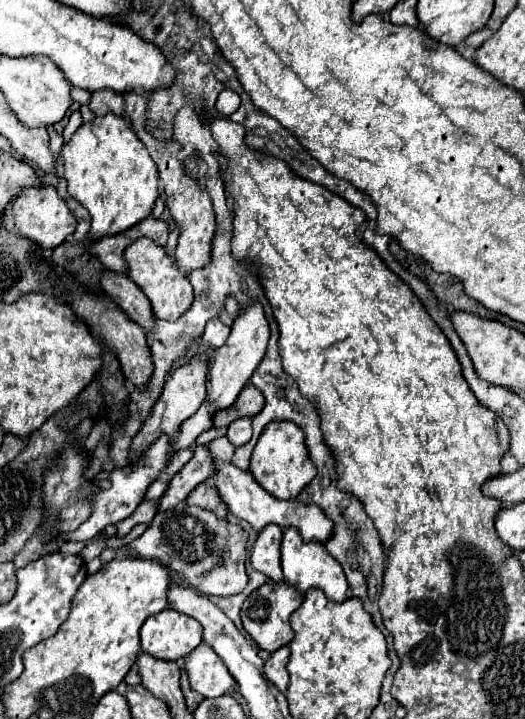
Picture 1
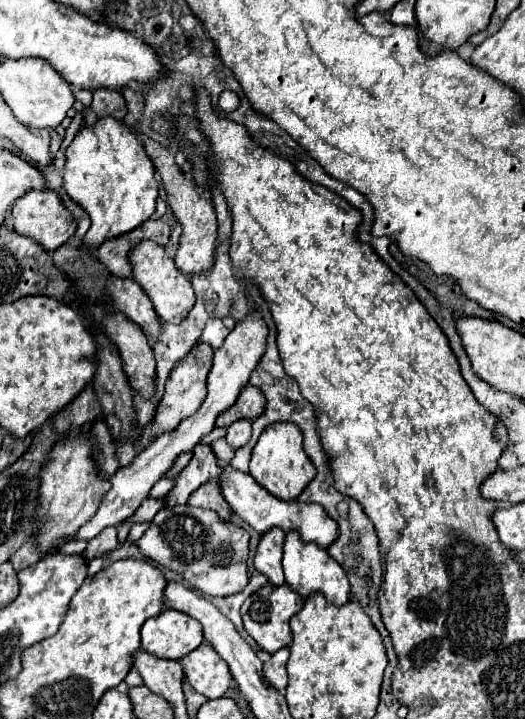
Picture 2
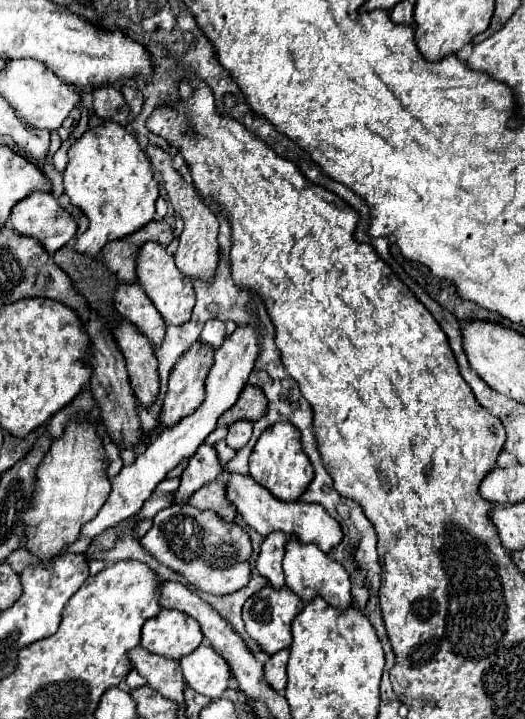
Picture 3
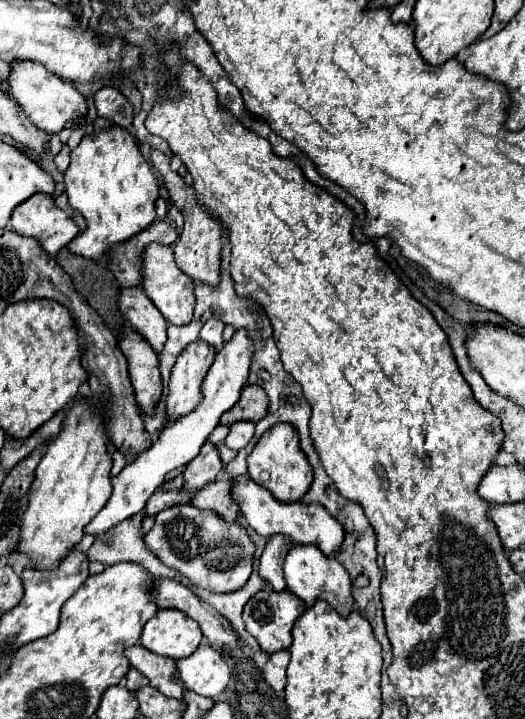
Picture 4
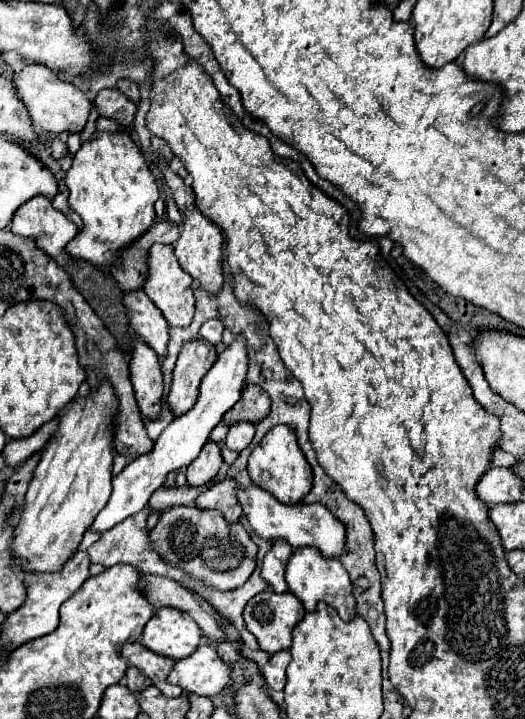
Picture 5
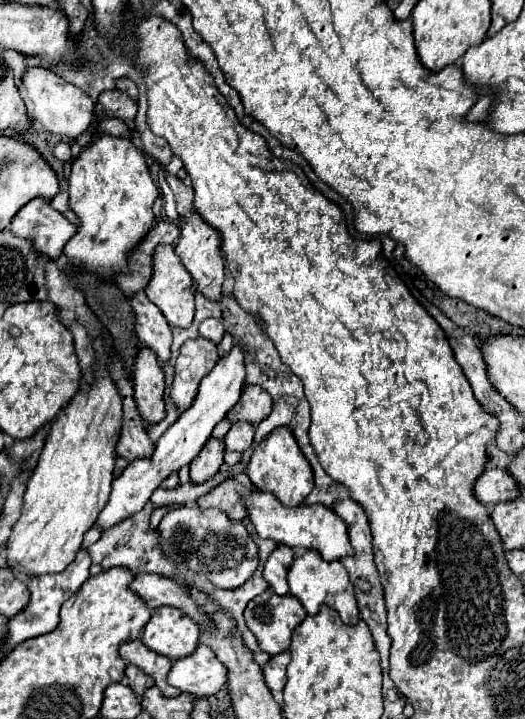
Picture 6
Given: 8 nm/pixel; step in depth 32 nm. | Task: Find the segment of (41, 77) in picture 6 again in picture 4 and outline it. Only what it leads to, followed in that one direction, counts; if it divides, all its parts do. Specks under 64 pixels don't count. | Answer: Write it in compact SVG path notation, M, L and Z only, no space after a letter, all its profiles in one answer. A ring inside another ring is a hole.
M18 60L10 66L10 74L2 80L2 90L10 100L18 104L18 108L26 114L26 118L40 130L60 132L64 124L78 112L86 114L86 98L74 88L74 84L58 78L54 72L48 72L44 64L32 60Z

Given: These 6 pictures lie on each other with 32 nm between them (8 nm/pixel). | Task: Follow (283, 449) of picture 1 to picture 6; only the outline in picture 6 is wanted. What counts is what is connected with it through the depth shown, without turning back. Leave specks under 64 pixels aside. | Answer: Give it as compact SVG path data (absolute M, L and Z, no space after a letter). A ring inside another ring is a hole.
M286 426L276 428L274 432L270 432L252 452L252 458L248 462L246 468L248 478L252 480L252 484L258 490L264 492L272 492L282 504L286 506L298 506L302 504L302 500L310 494L310 490L314 488L314 478L312 478L312 468L308 464L308 460L304 458L304 454L300 452L296 438L292 432L288 432Z

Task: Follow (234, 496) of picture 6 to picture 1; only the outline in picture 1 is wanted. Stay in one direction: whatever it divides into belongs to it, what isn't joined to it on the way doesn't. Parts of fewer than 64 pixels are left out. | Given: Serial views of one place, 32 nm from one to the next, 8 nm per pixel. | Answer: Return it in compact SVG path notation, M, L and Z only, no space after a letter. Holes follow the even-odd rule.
M208 482L198 484L198 486L188 494L186 502L188 502L188 504L194 504L194 506L200 506L200 508L204 508L204 510L210 510L210 512L214 512L218 518L226 518L226 512L228 512L228 510L226 510L226 504L220 500L220 496L216 496L212 484L208 484Z

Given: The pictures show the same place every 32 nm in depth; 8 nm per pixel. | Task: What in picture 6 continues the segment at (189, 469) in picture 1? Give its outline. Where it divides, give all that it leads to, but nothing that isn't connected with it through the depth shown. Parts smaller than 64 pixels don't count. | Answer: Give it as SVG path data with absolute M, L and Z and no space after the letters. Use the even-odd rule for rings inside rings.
M210 438L208 444L204 444L202 452L196 456L196 460L190 464L190 482L202 484L212 476L216 476L224 462L222 452L224 452L224 442Z

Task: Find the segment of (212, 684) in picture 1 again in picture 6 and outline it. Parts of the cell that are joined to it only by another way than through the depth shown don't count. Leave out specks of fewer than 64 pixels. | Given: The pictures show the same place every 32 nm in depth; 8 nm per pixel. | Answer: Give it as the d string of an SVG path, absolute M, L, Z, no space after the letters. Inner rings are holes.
M200 644L190 656L176 660L168 674L168 684L196 696L218 694L226 682L226 666L216 658L214 650L204 644Z

